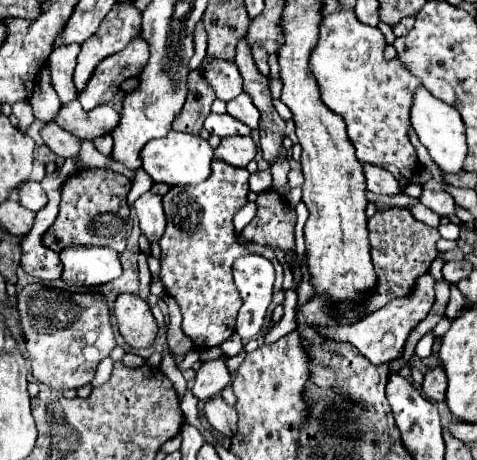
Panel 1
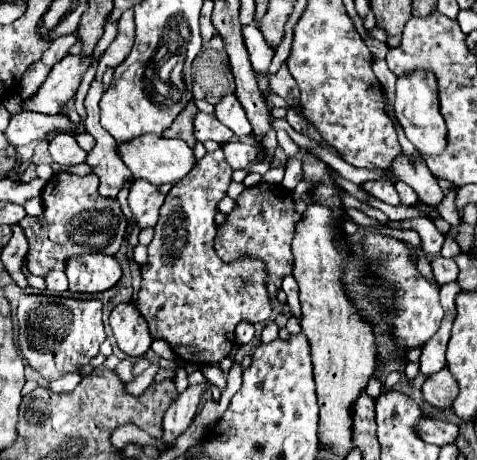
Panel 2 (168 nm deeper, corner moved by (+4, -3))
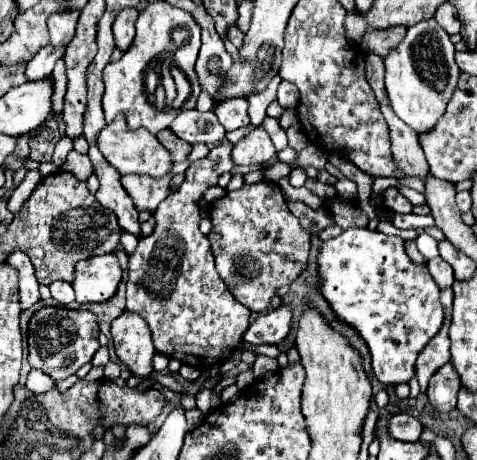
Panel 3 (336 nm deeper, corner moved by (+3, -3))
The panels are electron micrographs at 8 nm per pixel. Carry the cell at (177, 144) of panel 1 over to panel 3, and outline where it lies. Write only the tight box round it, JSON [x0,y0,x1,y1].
[97,115,173,177]

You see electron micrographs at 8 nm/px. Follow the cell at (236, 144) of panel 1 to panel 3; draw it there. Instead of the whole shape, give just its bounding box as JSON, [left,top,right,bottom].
[233,127,275,165]

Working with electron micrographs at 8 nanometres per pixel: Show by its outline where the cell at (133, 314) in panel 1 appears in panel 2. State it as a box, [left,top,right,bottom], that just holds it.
[110,303,152,357]

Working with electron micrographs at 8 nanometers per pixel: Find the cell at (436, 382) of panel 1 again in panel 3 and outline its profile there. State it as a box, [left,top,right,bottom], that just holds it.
[427,363,459,411]

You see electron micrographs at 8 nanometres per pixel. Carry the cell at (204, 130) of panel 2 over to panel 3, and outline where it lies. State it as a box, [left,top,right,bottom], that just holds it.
[169,109,225,143]

